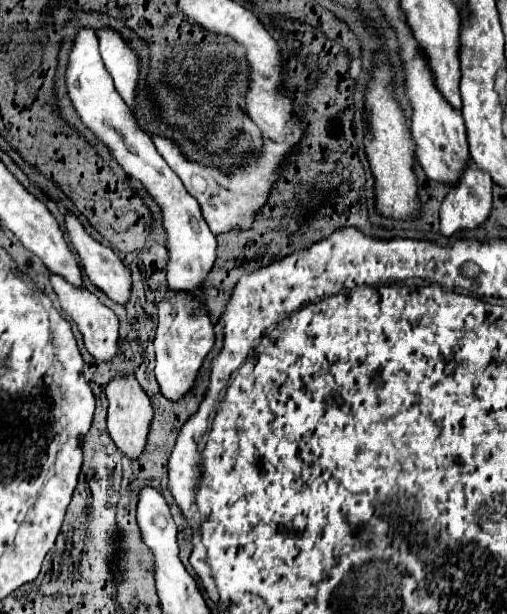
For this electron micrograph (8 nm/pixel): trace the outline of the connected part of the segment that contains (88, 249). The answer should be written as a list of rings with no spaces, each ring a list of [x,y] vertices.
[[[65,212],[65,222],[67,222],[71,242],[83,262],[83,268],[89,280],[101,292],[105,292],[107,298],[125,306],[131,296],[129,268],[121,262],[121,258],[111,248],[95,242],[71,212]]]

